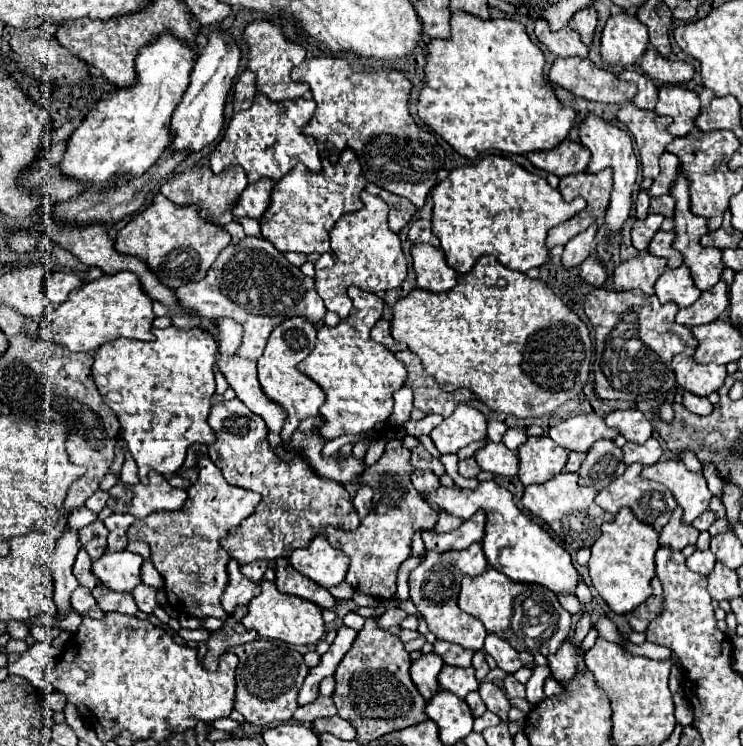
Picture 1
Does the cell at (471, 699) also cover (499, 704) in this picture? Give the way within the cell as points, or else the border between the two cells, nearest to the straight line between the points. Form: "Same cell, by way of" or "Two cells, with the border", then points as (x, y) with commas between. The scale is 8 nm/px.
Two cells, with the border (478, 691), (480, 693), (480, 696), (482, 697), (482, 700), (484, 701), (484, 704), (486, 705), (487, 711)

